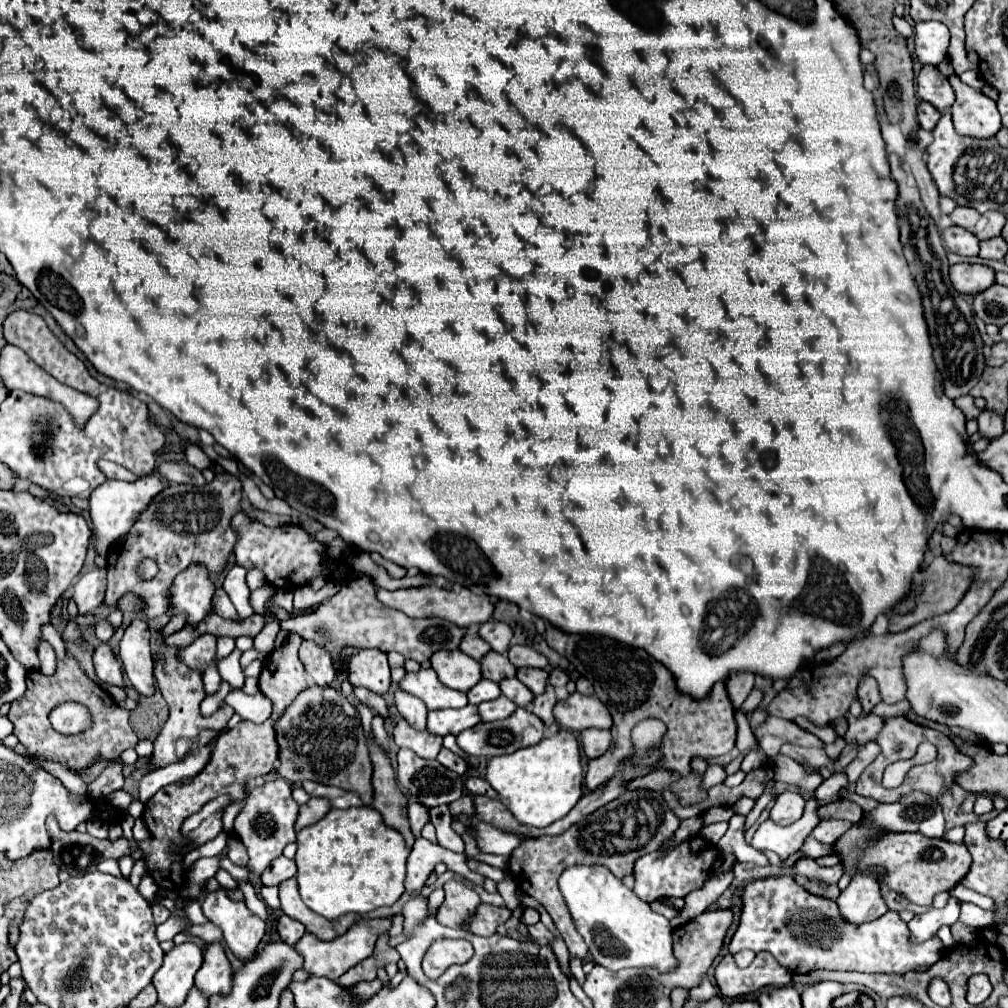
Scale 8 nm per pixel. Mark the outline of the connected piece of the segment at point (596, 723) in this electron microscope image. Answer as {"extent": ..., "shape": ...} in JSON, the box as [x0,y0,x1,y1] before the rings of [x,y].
{"extent":[553,693,613,731],"shape":[[[573,693],[569,699],[559,701],[553,709],[555,719],[569,731],[583,731],[589,727],[609,729],[613,725],[611,713],[595,695]]]}

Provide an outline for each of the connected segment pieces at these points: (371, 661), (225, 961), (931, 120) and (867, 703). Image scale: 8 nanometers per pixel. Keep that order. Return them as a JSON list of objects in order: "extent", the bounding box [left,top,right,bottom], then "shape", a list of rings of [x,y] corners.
[{"extent":[349,649,391,693],"shape":[[[363,649],[349,661],[349,681],[353,687],[367,687],[373,693],[387,693],[391,679],[389,679],[389,665],[387,655],[375,649]]]},{"extent":[195,941,233,995],"shape":[[[219,941],[207,945],[205,961],[203,961],[201,969],[195,975],[195,987],[199,991],[203,991],[205,995],[227,995],[227,993],[231,993],[231,987],[233,987],[233,967],[231,967],[229,957],[225,955],[225,947]]]},{"extent":[917,101,941,131],"shape":[[[925,101],[919,103],[917,113],[919,113],[919,123],[921,123],[921,127],[923,127],[925,131],[933,131],[933,127],[937,125],[937,121],[939,121],[939,117],[941,117],[941,113],[935,111],[935,107],[931,107],[931,105],[925,103]]]},{"extent":[857,677,881,711],"shape":[[[863,677],[861,683],[859,683],[857,695],[859,695],[859,699],[861,699],[863,711],[871,711],[873,705],[877,703],[877,699],[881,697],[881,695],[879,695],[879,689],[877,689],[877,681],[875,681],[873,677]]]}]

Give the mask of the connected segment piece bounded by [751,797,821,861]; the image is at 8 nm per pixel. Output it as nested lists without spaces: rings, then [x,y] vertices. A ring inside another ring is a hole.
[[[811,797],[807,801],[807,807],[805,807],[805,813],[799,821],[787,825],[787,827],[781,827],[777,823],[773,823],[771,819],[767,819],[765,823],[761,823],[761,827],[757,829],[755,837],[751,840],[751,846],[758,851],[770,850],[783,861],[797,853],[805,841],[805,837],[819,825],[819,815],[817,815],[817,809],[819,809],[819,801],[815,797]]]

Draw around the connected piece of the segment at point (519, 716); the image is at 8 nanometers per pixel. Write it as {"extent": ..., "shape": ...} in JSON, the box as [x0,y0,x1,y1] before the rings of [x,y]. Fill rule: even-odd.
{"extent":[457,709,545,757],"shape":[[[517,709],[511,717],[501,719],[501,721],[491,721],[491,723],[479,723],[471,729],[465,729],[457,735],[457,743],[459,747],[467,753],[467,755],[475,755],[475,757],[495,757],[495,755],[505,755],[523,747],[531,747],[537,745],[545,735],[545,725],[543,721],[539,721],[533,713],[525,711],[525,709]]]}

